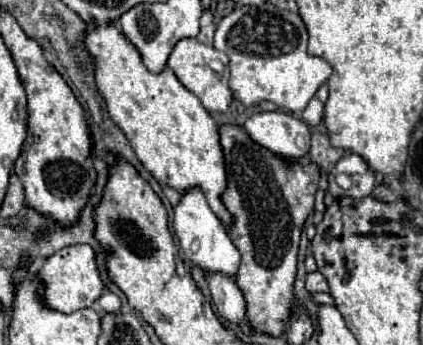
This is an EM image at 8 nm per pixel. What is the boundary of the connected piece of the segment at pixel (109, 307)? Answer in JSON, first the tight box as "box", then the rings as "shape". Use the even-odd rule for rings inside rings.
{"box":[98,290,120,314],"shape":[[[104,290],[104,292],[102,292],[102,296],[98,298],[98,306],[100,306],[104,312],[114,314],[114,312],[118,312],[118,310],[120,310],[120,300],[118,300],[118,296],[116,296],[116,294],[112,294],[112,292]]]}

